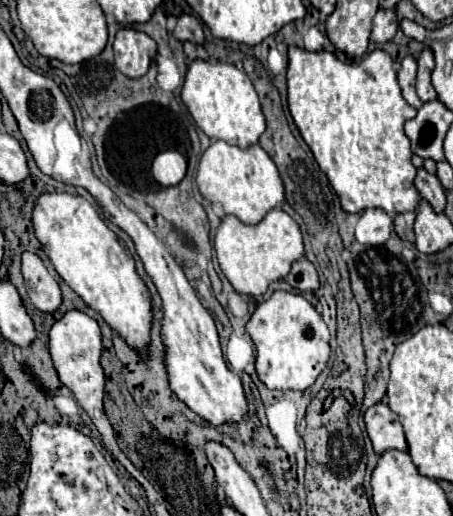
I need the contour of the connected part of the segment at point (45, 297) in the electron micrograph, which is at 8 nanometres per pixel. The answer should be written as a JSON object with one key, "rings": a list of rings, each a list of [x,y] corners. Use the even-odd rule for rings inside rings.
{"rings":[[[22,253],[22,275],[32,305],[40,311],[54,313],[62,303],[62,293],[56,279],[48,273],[38,255]]]}

